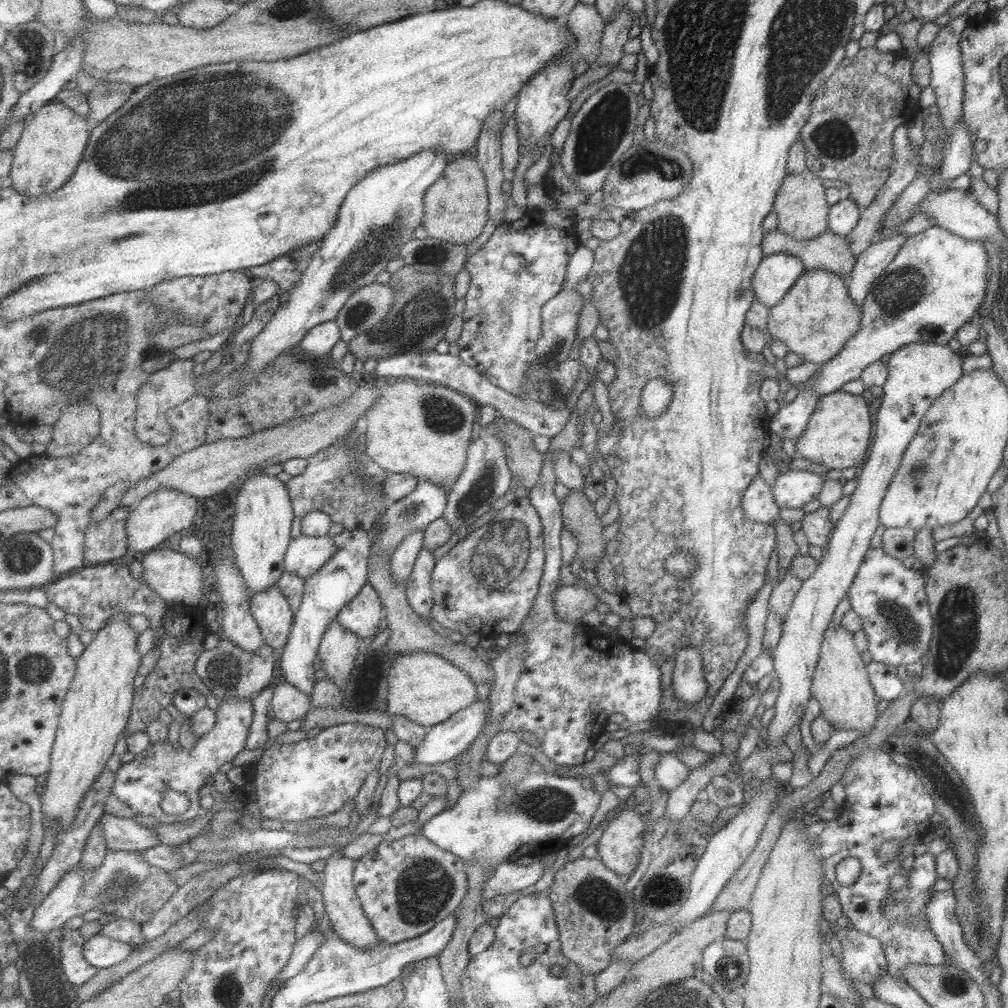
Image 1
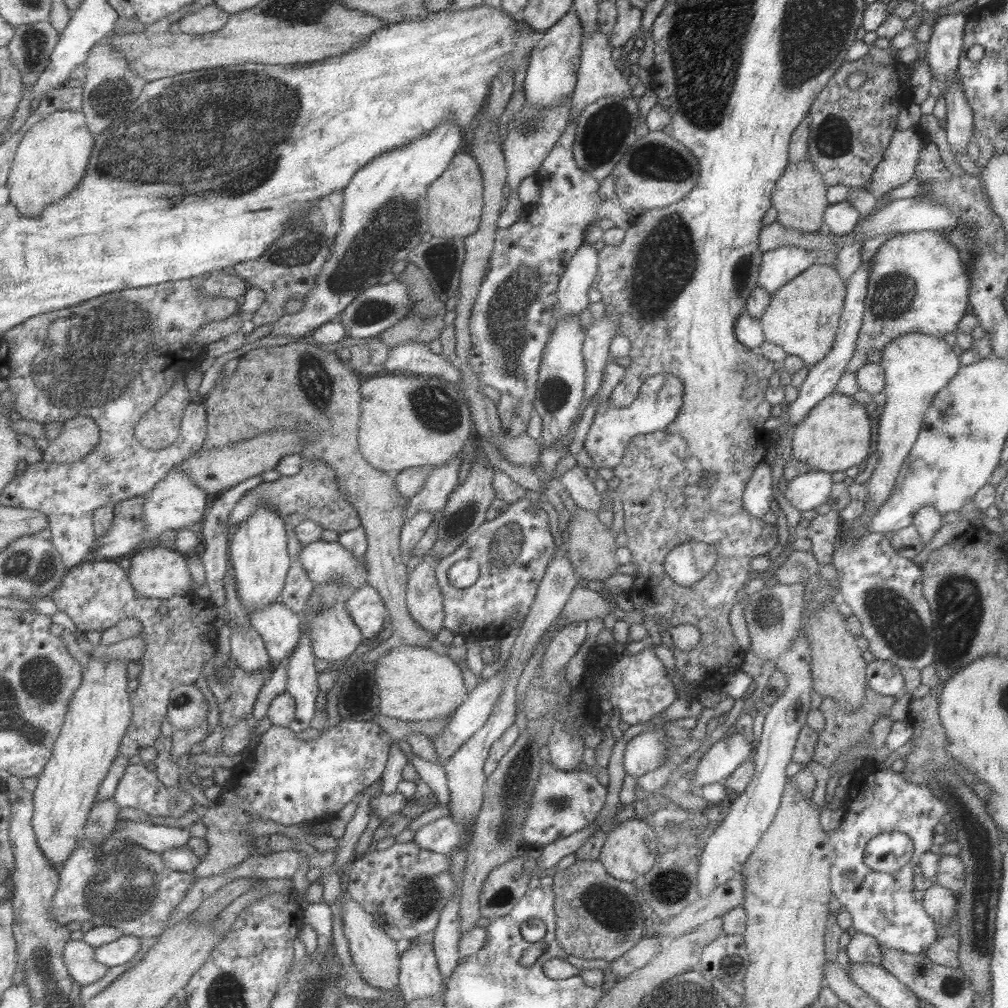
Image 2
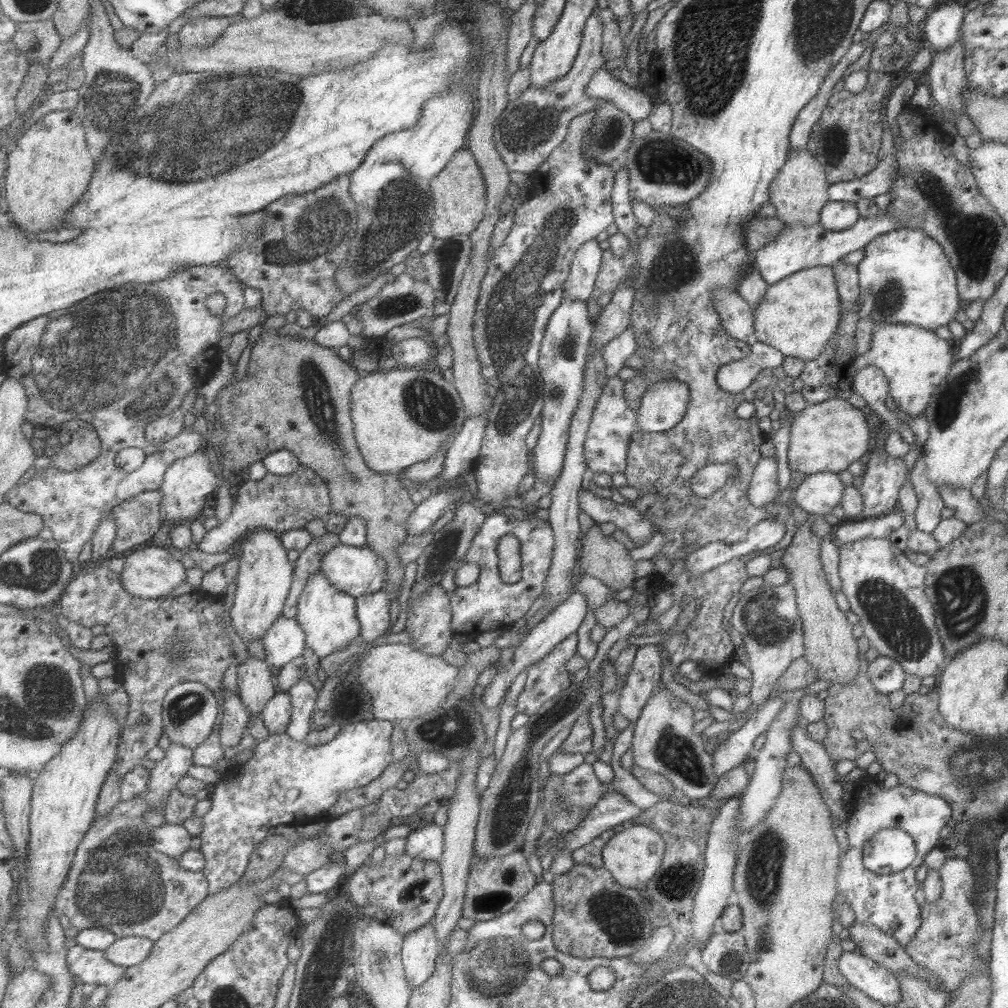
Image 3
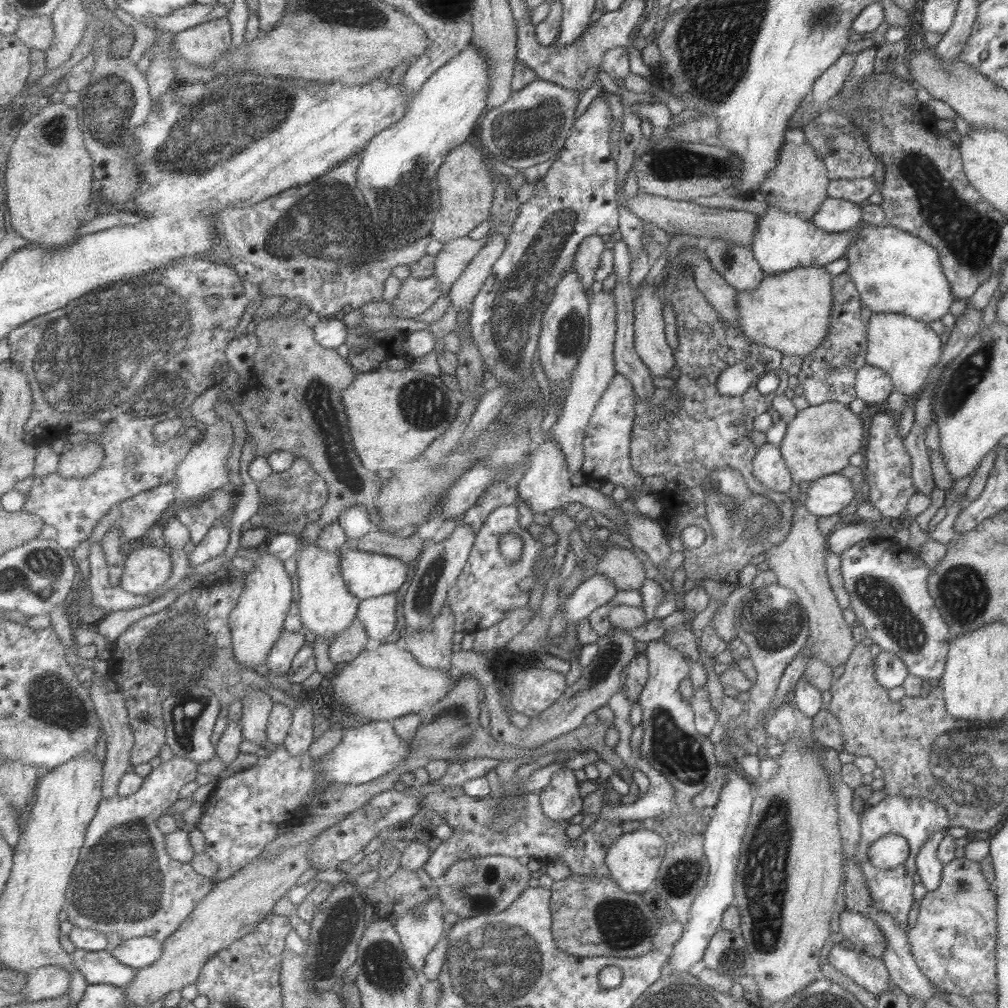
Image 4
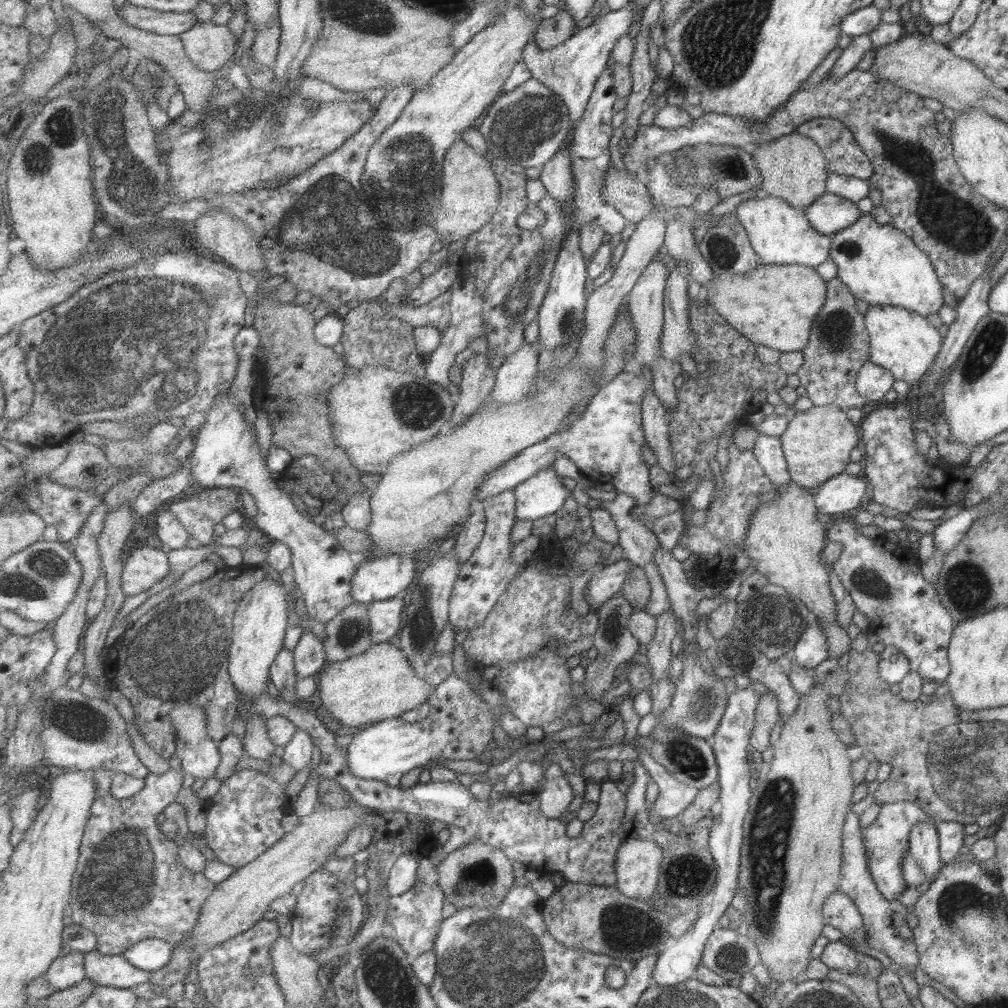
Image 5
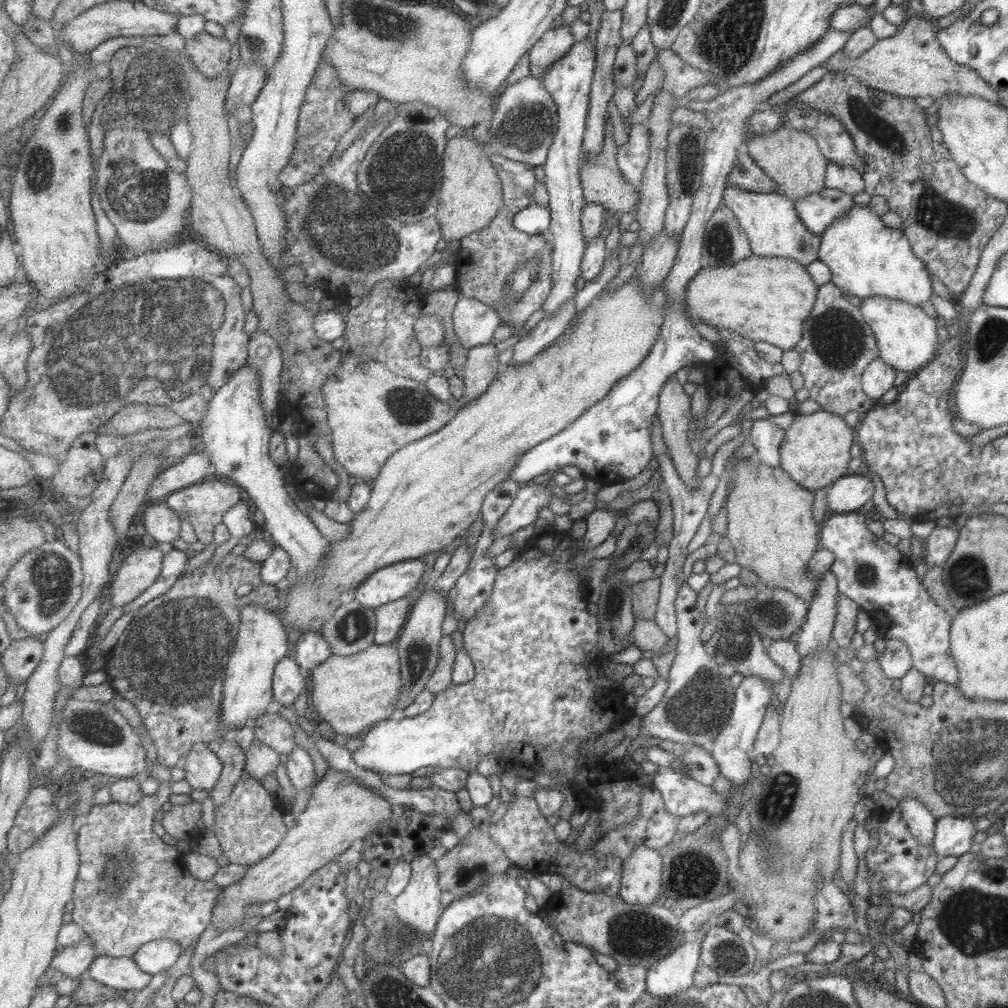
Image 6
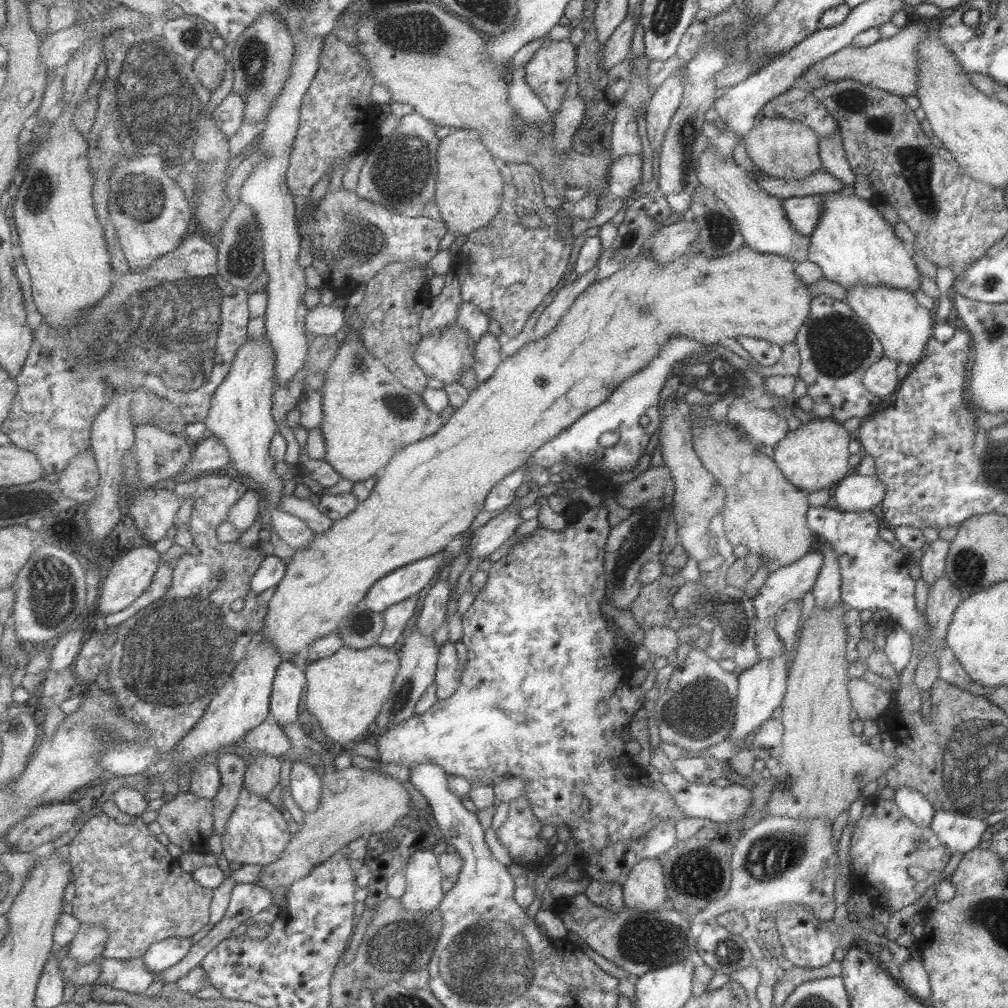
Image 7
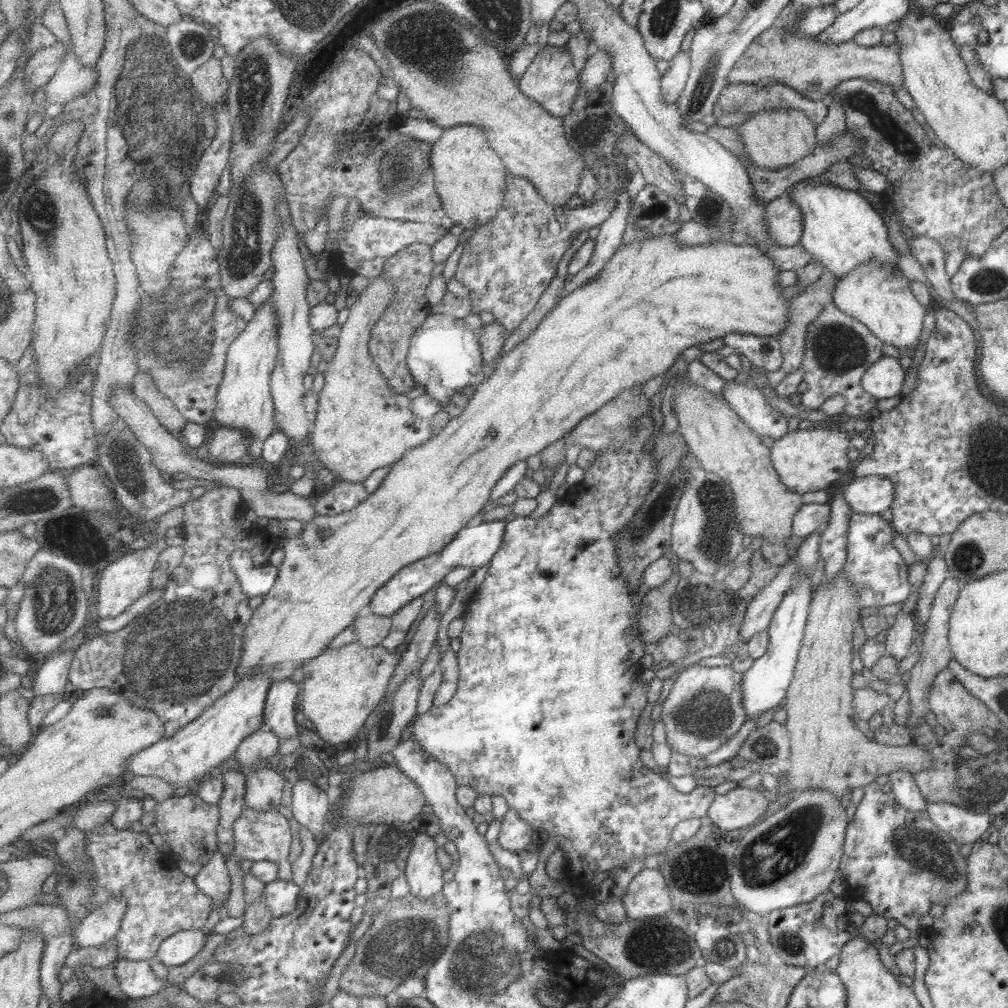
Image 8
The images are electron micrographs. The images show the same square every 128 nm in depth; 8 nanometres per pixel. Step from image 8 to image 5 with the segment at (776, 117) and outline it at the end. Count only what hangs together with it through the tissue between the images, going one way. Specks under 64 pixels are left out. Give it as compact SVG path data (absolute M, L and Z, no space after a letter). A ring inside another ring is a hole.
M798 133L781 136L769 144L752 147L750 154L762 176L760 194L781 199L791 208L806 209L826 191L828 168L826 158L821 154L815 142Z

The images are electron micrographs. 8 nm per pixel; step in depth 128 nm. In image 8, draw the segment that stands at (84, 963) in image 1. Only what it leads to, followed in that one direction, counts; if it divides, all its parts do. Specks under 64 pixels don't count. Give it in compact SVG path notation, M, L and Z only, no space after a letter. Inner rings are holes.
M120 959L115 965L115 976L123 997L137 999L153 996L169 984L166 979L157 978L151 968L152 961Z

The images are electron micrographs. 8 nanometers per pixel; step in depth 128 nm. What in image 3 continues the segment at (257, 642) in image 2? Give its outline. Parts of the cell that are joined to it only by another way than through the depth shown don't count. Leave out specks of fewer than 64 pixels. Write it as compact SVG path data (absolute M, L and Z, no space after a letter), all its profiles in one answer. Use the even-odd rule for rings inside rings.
M251 657L237 668L239 695L250 710L250 716L262 716L267 704L277 695L276 671L267 659Z

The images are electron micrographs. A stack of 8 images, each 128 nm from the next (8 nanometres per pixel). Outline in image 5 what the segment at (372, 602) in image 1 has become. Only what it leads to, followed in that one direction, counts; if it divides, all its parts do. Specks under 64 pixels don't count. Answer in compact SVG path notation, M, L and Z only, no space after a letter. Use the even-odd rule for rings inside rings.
M405 594L390 600L369 604L368 620L371 622L371 640L375 643L386 643L399 632L405 610Z

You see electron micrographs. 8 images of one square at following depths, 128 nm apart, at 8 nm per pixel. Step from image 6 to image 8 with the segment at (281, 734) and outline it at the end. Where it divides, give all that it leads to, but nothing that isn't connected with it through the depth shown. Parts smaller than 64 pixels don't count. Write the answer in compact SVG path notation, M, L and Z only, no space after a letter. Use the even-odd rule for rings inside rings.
M264 727L239 745L235 757L243 768L249 769L249 766L255 766L257 762L267 761L271 756L275 756L279 752L279 746L281 746L281 741L278 734Z

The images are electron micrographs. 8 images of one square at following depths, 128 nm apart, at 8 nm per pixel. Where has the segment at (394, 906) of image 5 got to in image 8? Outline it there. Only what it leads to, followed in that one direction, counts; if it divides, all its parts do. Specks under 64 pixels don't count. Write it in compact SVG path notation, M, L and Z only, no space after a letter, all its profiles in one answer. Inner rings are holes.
M419 834L415 838L404 873L415 896L428 899L443 892L445 869L439 860L437 842L433 836Z

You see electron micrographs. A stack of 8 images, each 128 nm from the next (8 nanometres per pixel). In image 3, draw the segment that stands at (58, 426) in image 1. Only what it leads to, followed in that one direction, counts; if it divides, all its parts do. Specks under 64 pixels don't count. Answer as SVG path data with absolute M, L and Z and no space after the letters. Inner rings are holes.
M84 426L71 433L71 441L59 446L57 452L51 456L56 470L79 470L90 465L102 453L102 440L98 430Z

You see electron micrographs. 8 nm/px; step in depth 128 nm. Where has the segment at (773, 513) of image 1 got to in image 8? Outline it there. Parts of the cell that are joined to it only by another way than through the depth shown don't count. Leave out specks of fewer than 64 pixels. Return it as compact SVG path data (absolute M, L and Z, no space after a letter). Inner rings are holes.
M733 379L724 380L719 394L731 405L740 420L760 437L778 439L788 432L788 418L769 405L758 385L745 386L745 383L735 384Z

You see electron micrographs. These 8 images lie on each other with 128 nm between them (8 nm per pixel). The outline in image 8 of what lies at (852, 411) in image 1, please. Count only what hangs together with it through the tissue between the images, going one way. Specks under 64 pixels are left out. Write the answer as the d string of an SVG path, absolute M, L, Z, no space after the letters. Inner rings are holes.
M819 429L787 432L775 439L770 446L770 461L778 479L791 491L797 494L826 490L847 472L852 464L847 457L850 446L850 434L842 430Z

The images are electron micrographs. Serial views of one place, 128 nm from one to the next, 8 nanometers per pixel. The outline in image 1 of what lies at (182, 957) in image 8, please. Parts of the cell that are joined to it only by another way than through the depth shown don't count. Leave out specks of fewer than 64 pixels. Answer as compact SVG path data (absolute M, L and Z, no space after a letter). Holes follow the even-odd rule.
M97 933L86 942L86 959L100 969L125 962L134 951L132 944Z

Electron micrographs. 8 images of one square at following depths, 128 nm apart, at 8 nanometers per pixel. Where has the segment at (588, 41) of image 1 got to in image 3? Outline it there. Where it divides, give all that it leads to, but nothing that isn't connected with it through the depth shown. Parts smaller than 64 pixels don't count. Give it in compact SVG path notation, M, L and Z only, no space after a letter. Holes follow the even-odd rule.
M604 64L589 78L587 96L611 102L617 109L625 112L634 123L648 119L655 103L647 93L613 79L611 72L605 70Z

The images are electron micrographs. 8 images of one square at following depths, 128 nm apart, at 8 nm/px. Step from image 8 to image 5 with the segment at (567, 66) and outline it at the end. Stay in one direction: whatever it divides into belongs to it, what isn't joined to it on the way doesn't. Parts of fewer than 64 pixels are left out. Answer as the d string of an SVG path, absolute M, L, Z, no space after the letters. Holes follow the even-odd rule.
M560 7L558 13L541 21L536 41L541 50L553 50L576 33L576 20L569 10Z

